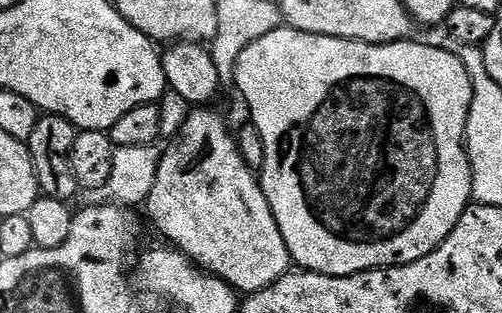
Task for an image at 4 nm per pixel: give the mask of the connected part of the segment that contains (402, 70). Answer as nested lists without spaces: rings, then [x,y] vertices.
[[[283,25],[277,27],[272,33],[268,33],[268,37],[260,37],[260,41],[252,41],[252,45],[248,45],[248,49],[244,49],[236,57],[235,63],[238,64],[234,67],[234,79],[238,82],[238,91],[242,94],[247,109],[250,110],[249,122],[256,125],[256,129],[264,141],[264,165],[260,169],[260,182],[264,189],[264,197],[268,197],[272,217],[276,217],[276,225],[284,237],[284,245],[288,249],[291,260],[299,268],[307,271],[319,271],[322,275],[355,275],[361,271],[377,271],[379,267],[399,267],[400,265],[408,265],[412,261],[420,261],[420,257],[428,257],[428,253],[435,251],[450,236],[462,214],[465,213],[467,207],[471,206],[472,169],[470,168],[470,156],[466,153],[466,122],[468,121],[474,90],[472,89],[472,81],[468,77],[468,69],[464,69],[462,62],[451,51],[445,51],[426,41],[423,41],[423,43],[414,42],[358,43],[355,39],[337,39],[336,37],[324,37],[323,35],[294,31],[291,27]]]

